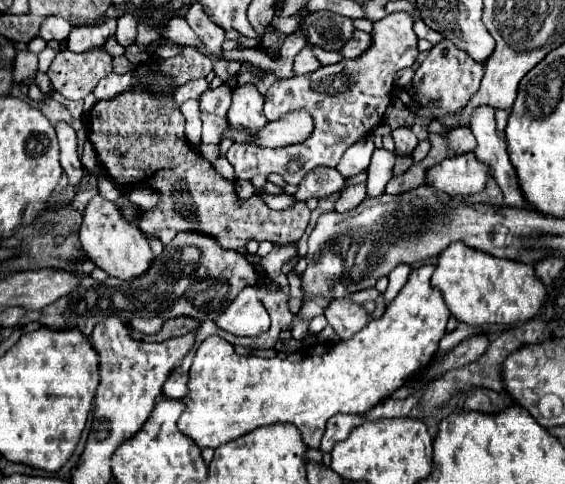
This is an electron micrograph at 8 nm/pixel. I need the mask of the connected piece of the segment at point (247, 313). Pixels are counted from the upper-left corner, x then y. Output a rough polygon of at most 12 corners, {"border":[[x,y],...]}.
{"border":[[262,287],[240,291],[216,319],[232,335],[260,335],[270,315],[256,299]]}

